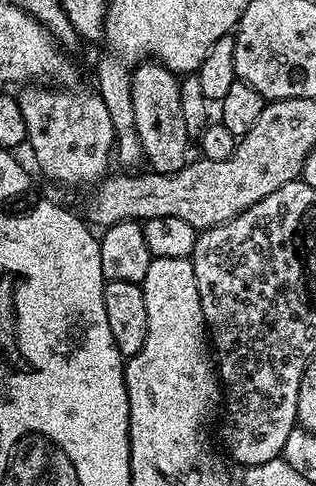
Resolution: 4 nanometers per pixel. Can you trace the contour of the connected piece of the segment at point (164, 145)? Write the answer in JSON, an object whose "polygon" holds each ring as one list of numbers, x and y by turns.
{"polygon":[[151,59,140,62,132,71,132,121,142,143,144,161,154,173,176,173,190,157,190,138,186,119,182,119,180,83,177,74]]}

